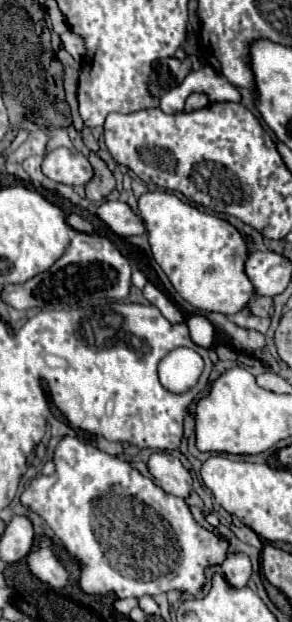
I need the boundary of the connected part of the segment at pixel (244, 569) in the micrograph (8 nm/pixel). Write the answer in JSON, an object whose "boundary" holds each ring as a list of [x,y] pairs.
{"boundary":[[[229,553],[221,563],[221,571],[229,585],[245,587],[251,577],[251,561],[245,553]]]}

